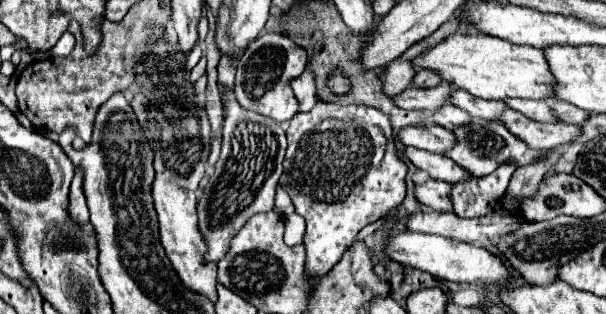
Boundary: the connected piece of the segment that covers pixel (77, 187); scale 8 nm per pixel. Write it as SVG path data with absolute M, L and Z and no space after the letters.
M75 170L75 178L71 182L69 212L71 212L71 218L79 224L85 224L89 220L89 208L87 208L87 200L83 194L83 174L79 170Z

